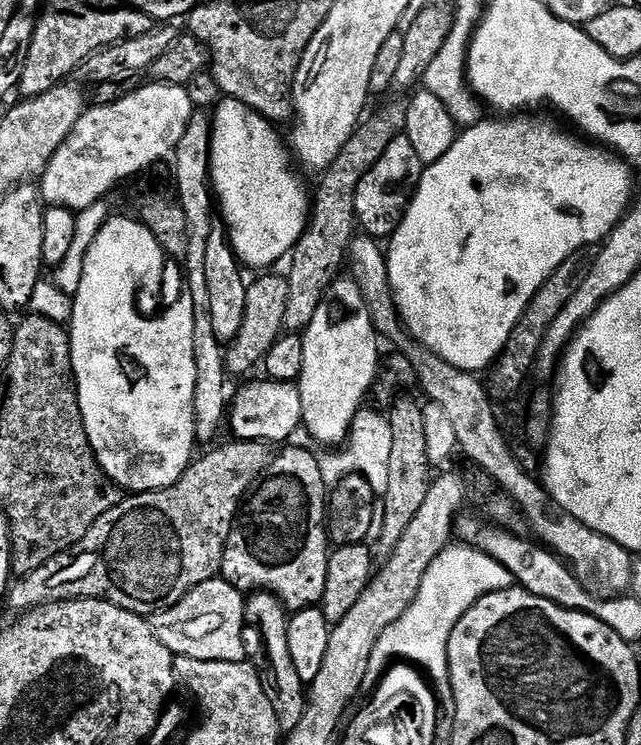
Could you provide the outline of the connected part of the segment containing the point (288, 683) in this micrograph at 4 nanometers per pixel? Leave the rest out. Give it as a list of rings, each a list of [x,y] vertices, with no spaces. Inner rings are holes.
[[[257,590],[247,597],[244,618],[249,629],[257,628],[260,631],[260,640],[264,643],[264,656],[268,659],[264,668],[262,667],[264,692],[268,696],[270,706],[276,711],[277,721],[283,727],[285,724],[285,729],[296,728],[304,713],[306,685],[298,678],[298,670],[294,670],[294,662],[290,658],[289,613],[272,593]]]

